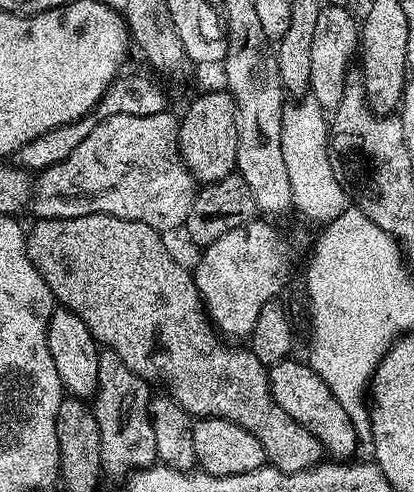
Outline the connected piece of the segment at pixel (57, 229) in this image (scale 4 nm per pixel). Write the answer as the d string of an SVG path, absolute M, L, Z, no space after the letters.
M93 213L83 217L48 217L35 220L33 223L35 225L28 229L26 233L28 259L32 259L36 271L40 271L44 283L48 283L55 302L61 308L80 315L80 319L84 319L88 331L92 331L94 340L98 342L99 346L111 349L116 355L120 355L120 359L124 359L124 363L128 367L132 367L132 371L136 371L136 375L143 377L146 382L163 381L166 384L165 392L174 397L176 403L180 403L180 407L184 407L184 411L190 414L191 418L219 417L228 423L236 423L236 427L244 427L244 431L248 431L248 435L254 436L260 442L260 447L264 447L267 462L282 473L295 473L296 471L312 469L323 460L324 450L319 441L304 427L300 427L300 423L296 423L296 419L292 419L292 415L288 415L288 411L284 411L284 407L280 407L280 403L276 403L276 399L270 394L270 375L267 366L262 365L260 359L256 359L256 355L250 352L249 348L233 349L230 346L233 344L223 340L218 330L211 325L191 270L189 268L185 269L170 254L169 247L162 242L163 234L159 230L148 227L148 223L136 223L132 219L120 219L103 213Z

